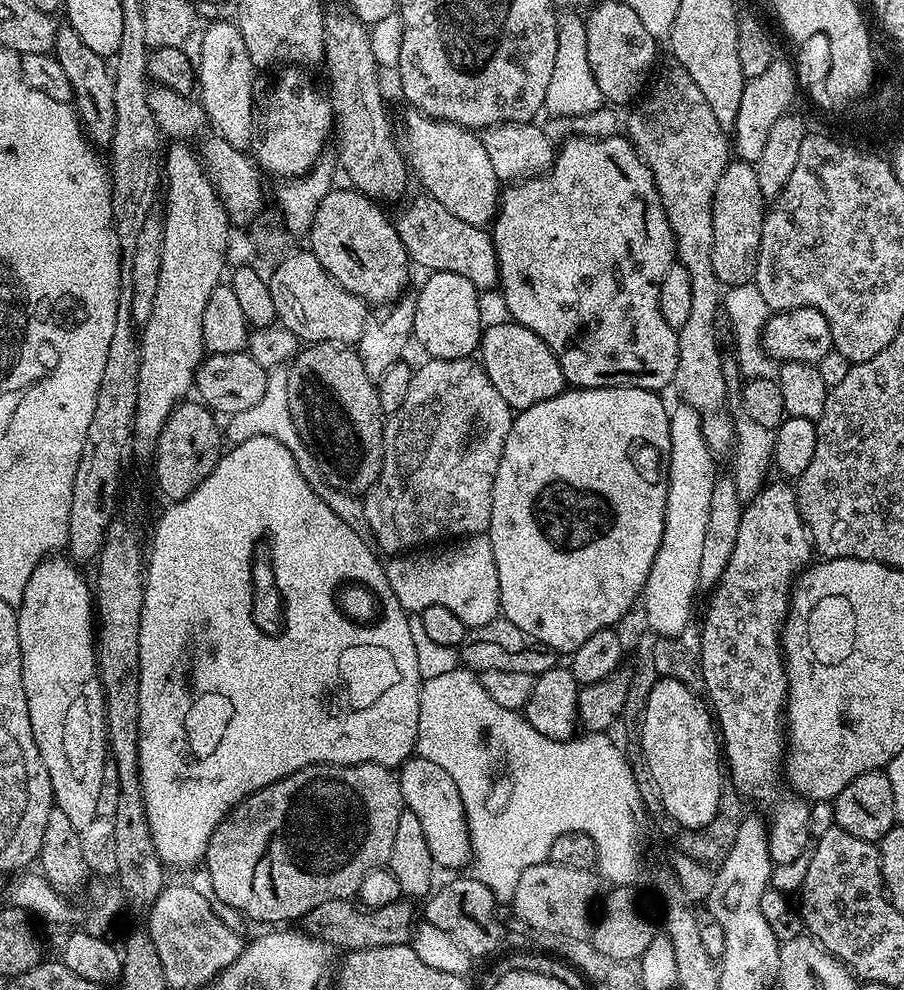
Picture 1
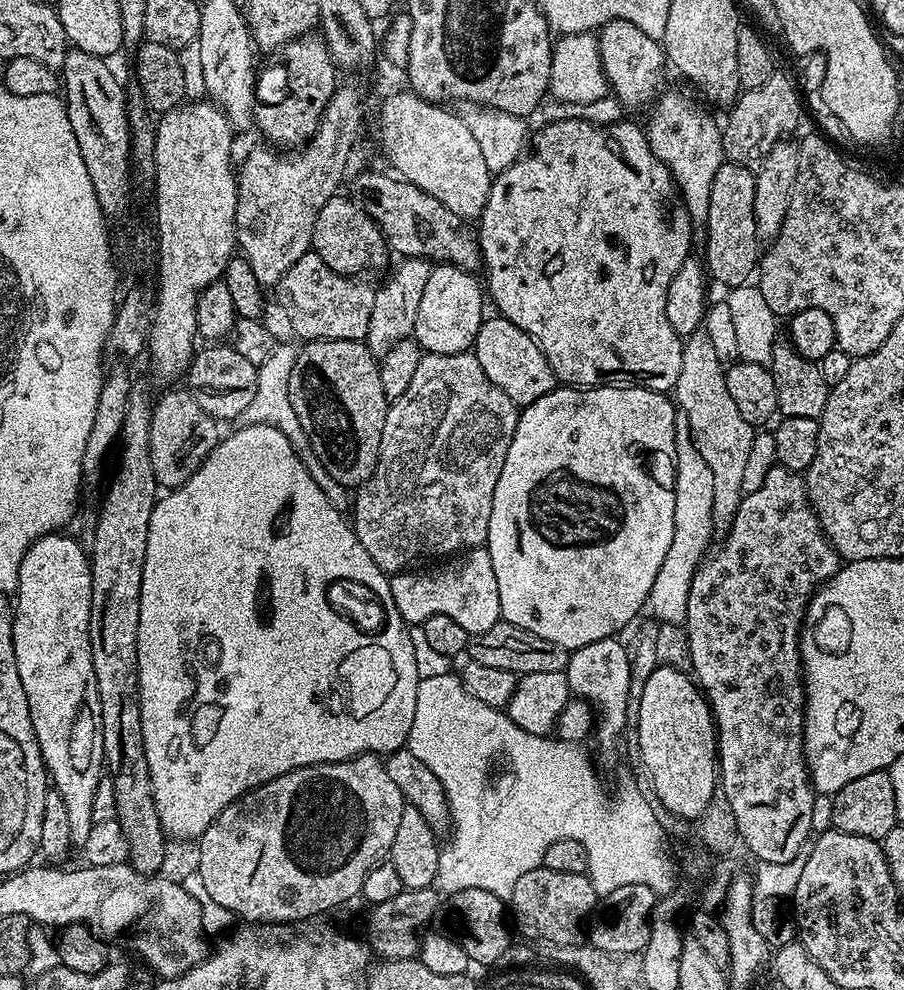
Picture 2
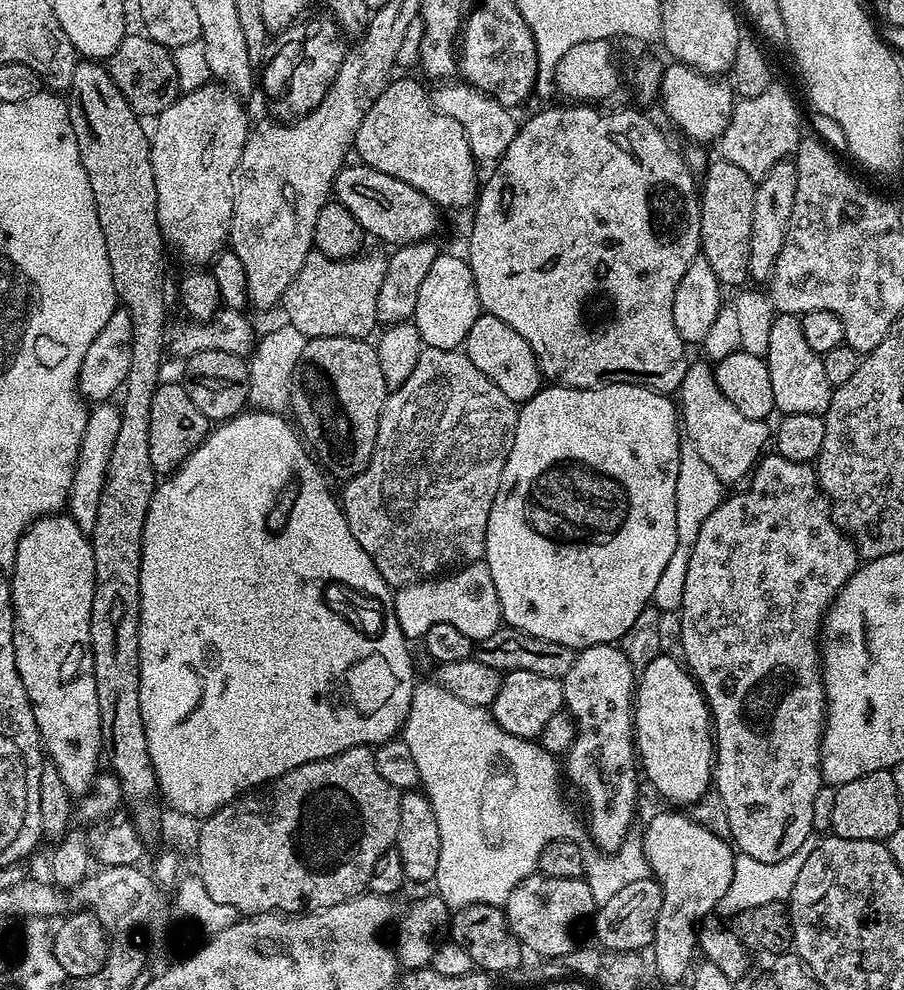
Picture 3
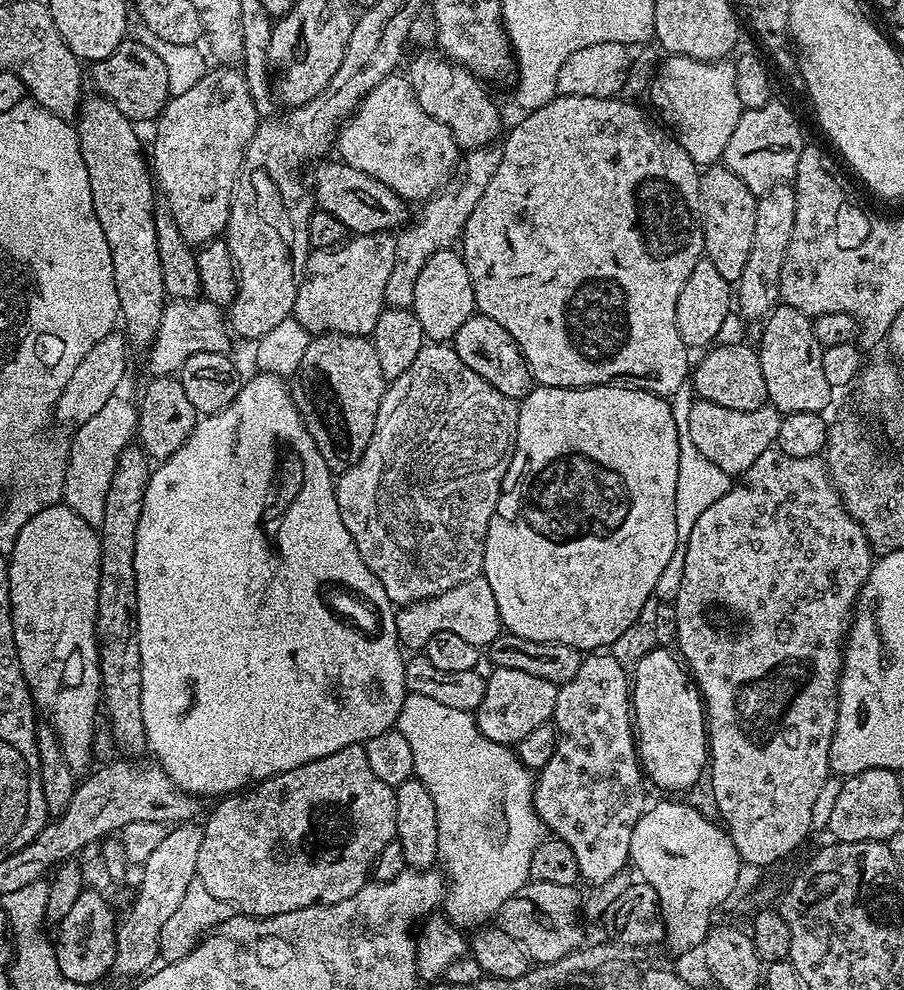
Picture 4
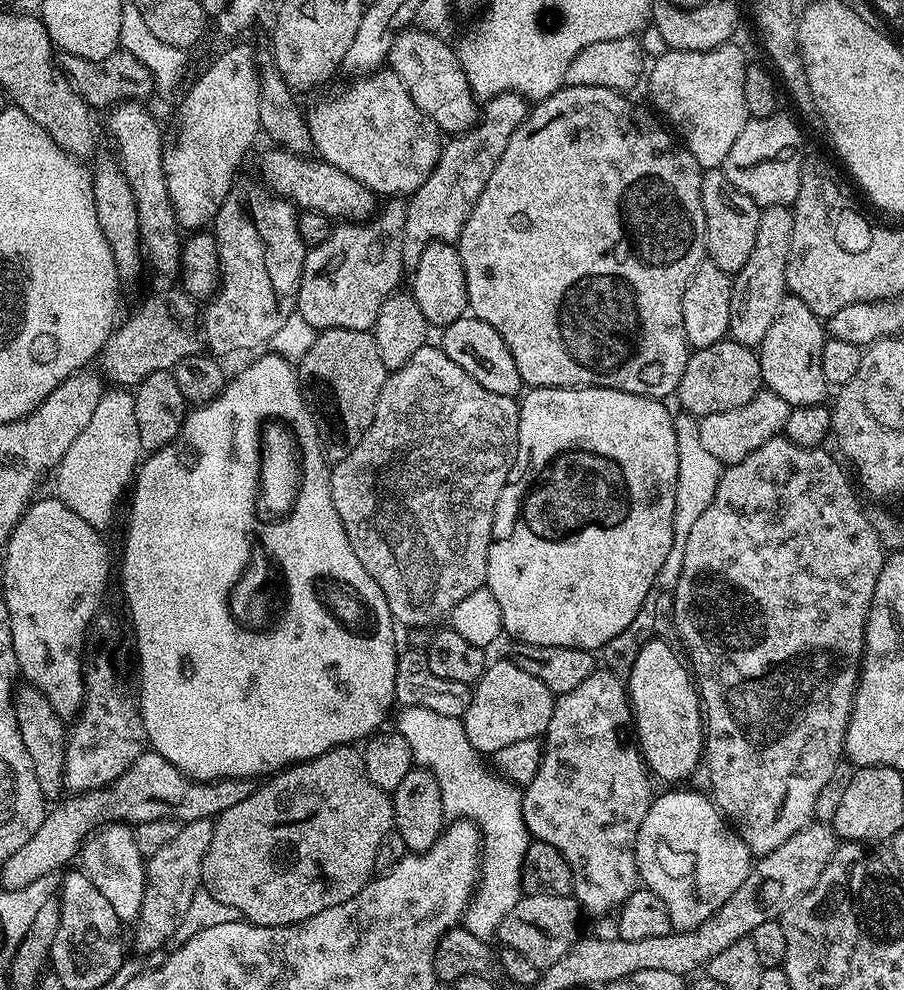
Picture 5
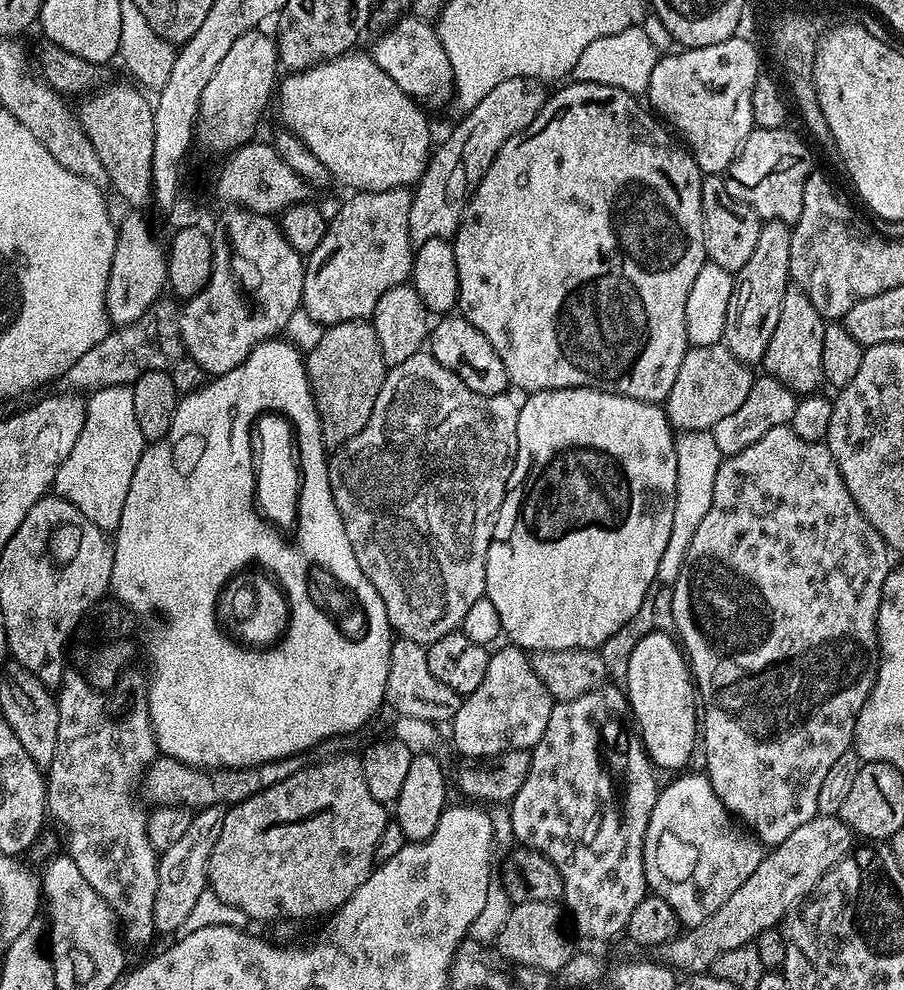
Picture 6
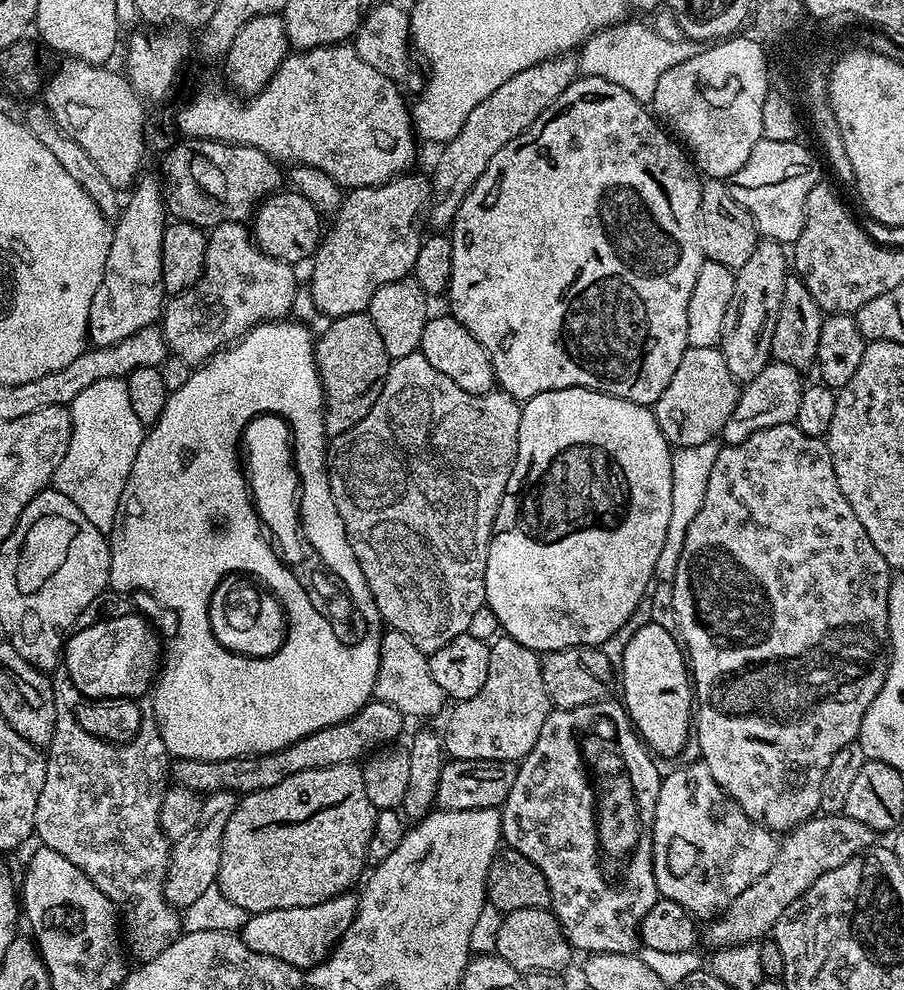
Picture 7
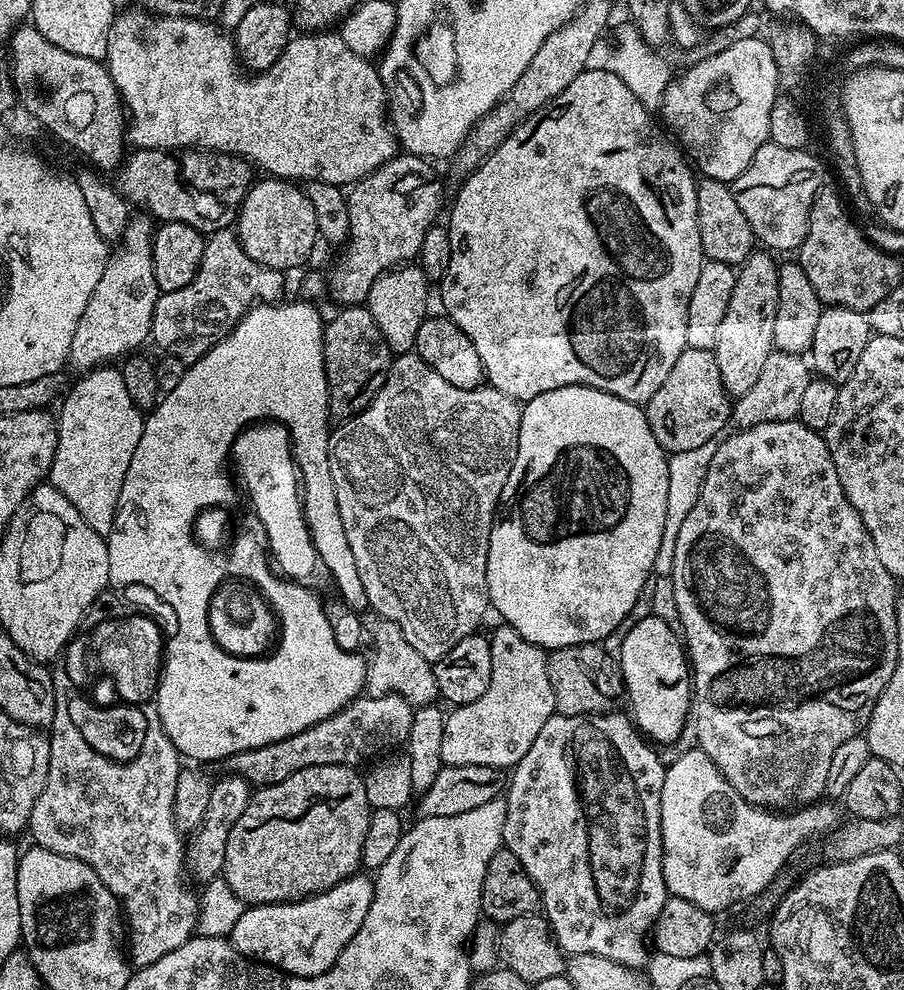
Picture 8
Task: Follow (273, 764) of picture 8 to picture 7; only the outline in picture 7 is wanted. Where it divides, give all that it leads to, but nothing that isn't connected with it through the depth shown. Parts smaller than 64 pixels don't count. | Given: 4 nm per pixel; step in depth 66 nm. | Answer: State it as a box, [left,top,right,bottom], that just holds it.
[170,699,406,794]

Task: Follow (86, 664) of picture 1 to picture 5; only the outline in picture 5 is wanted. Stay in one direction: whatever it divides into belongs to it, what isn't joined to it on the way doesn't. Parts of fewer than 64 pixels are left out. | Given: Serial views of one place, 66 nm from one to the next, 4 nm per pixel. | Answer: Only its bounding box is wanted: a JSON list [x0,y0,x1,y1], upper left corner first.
[2,498,114,718]

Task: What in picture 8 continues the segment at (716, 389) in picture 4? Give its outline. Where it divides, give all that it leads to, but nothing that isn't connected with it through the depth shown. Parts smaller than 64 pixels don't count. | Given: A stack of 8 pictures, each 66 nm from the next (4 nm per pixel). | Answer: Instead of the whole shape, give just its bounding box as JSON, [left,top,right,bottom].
[646,347,733,454]

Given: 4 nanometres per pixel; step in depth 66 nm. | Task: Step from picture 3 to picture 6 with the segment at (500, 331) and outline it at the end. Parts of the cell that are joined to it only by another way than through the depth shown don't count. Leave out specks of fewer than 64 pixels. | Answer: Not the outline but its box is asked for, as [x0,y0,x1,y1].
[426,314,510,396]

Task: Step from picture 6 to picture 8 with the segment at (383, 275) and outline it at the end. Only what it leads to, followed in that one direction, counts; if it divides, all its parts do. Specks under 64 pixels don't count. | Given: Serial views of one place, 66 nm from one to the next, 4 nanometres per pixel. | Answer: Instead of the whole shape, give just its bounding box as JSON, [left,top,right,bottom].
[327,154,444,306]

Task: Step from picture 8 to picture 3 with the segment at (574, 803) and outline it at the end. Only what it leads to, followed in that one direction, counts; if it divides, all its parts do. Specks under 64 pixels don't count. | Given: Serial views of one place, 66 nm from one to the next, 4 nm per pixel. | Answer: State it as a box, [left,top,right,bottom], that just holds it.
[562,644,638,854]

